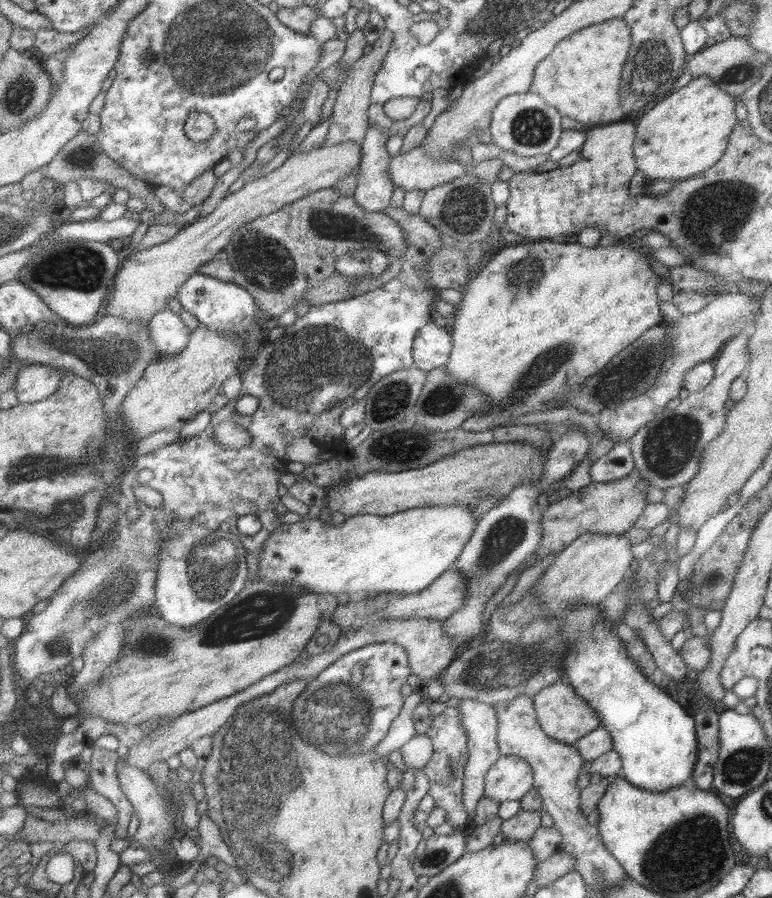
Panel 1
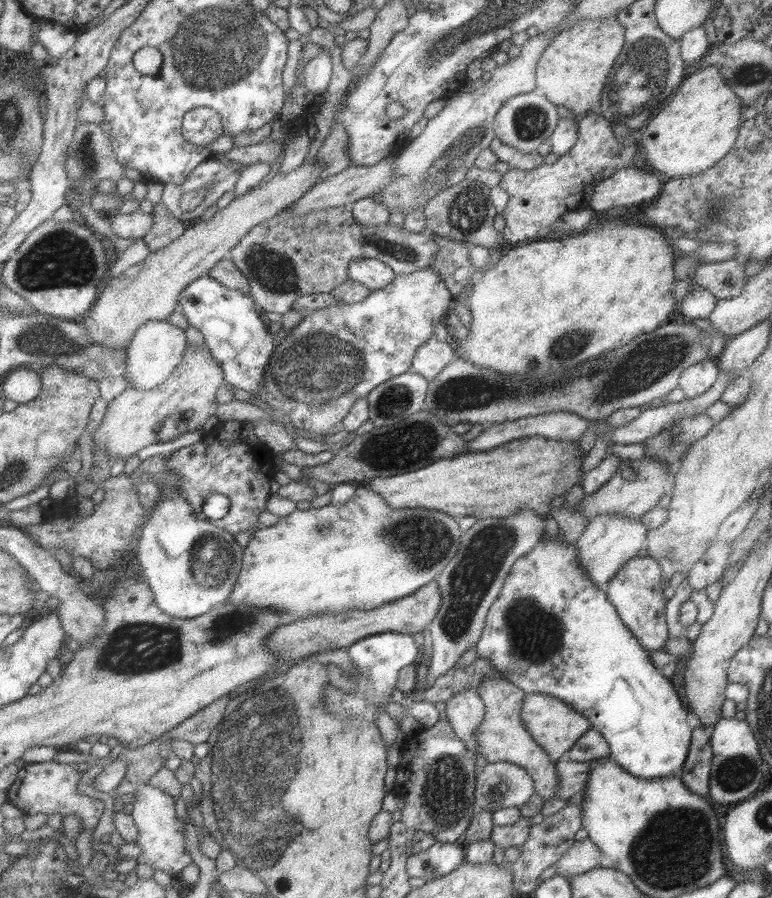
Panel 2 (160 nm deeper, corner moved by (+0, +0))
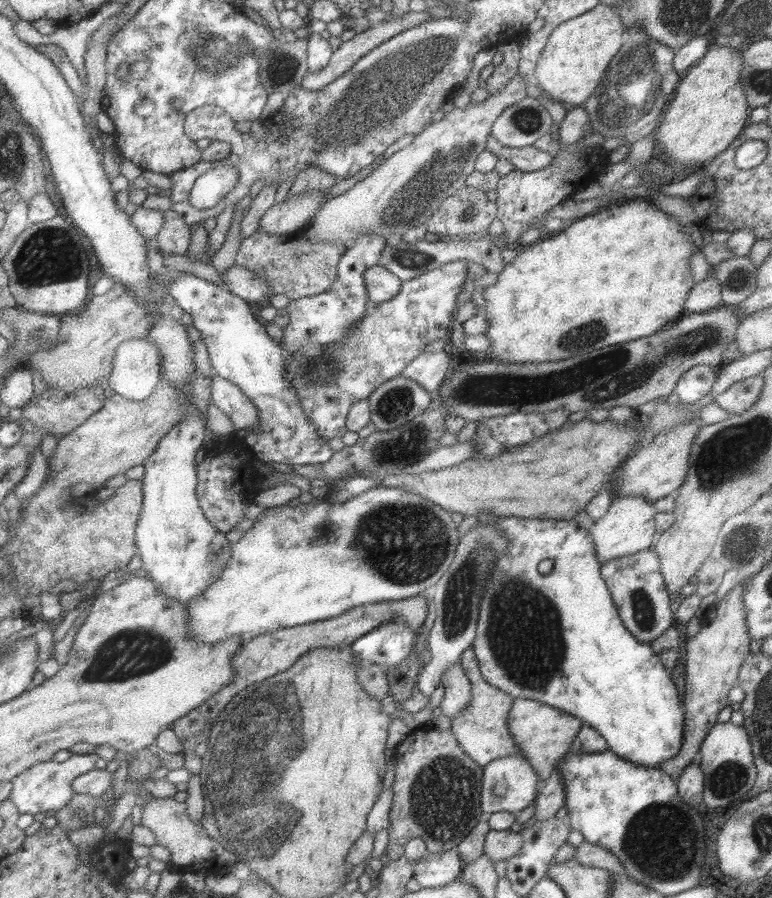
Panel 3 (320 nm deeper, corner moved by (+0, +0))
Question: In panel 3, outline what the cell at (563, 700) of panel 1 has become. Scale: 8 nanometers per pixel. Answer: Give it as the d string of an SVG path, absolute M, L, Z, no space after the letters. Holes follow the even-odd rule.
M514 698L506 716L508 733L514 745L522 752L524 759L537 773L537 789L545 786L545 779L549 778L556 762L568 752L579 727L583 724L574 716L557 708L541 704L536 700Z

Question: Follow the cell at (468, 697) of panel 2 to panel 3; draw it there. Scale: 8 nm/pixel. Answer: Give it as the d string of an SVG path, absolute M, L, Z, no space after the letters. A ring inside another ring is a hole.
M458 662L447 666L440 678L441 686L444 688L442 700L439 703L441 713L453 718L466 707L470 699L470 682L460 668Z

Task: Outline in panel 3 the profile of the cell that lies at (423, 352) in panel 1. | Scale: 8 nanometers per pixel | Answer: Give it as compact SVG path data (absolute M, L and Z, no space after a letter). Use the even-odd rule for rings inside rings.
M443 350L435 353L422 352L411 359L401 372L403 379L419 384L429 394L435 394L441 382L445 381L445 372L449 368L449 359Z

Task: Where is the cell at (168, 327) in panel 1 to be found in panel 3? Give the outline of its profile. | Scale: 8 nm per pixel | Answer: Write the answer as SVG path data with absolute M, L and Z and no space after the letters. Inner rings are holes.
M148 336L126 340L116 352L113 372L108 377L110 389L127 401L149 399L162 382L162 360L162 348L154 340L149 340Z

